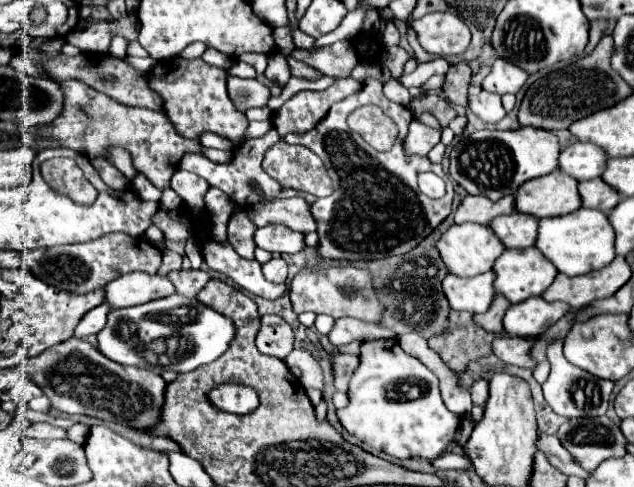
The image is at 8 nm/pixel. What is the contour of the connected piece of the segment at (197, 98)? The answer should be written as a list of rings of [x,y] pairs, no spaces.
[[[177,56],[157,62],[155,68],[147,72],[147,84],[163,98],[163,108],[181,136],[197,140],[205,132],[229,140],[241,140],[245,136],[249,120],[231,104],[227,94],[227,72],[223,68],[209,66],[201,58],[187,60]]]

